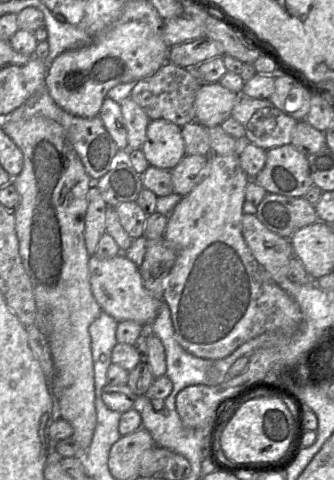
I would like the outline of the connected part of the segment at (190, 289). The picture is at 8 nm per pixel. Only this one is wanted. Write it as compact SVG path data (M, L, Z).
M238 153L210 154L208 169L202 180L182 197L168 215L163 238L176 251L177 257L165 279L162 301L170 309L177 342L196 357L223 359L240 345L268 331L281 331L286 337L292 337L302 322L298 303L256 260L244 240L242 206L250 180L240 165Z

